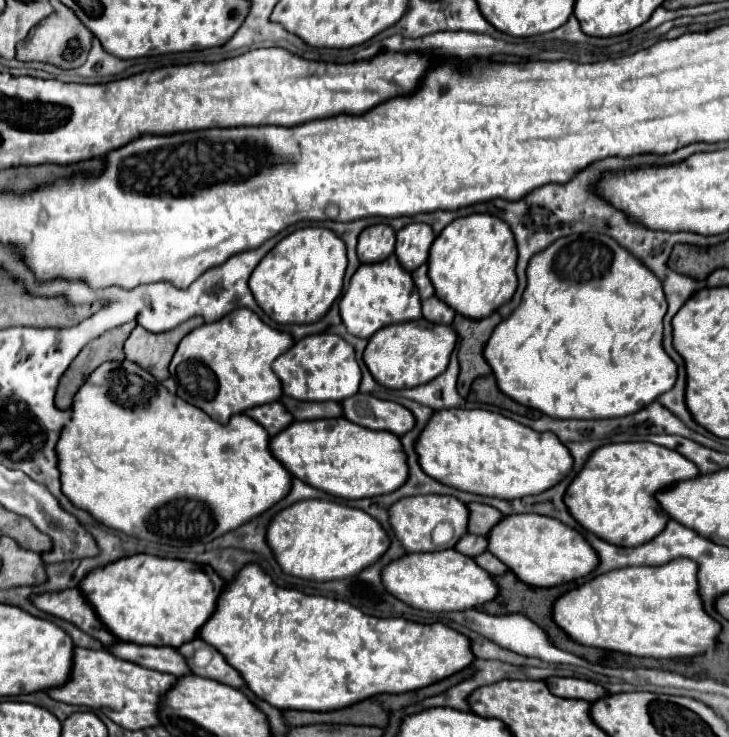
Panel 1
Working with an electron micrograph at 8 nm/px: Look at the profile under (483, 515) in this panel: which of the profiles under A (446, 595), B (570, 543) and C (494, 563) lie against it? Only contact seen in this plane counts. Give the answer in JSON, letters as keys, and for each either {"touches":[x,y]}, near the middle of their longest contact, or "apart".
{"A":"apart","B":{"touches":[495,525]},"C":"apart"}

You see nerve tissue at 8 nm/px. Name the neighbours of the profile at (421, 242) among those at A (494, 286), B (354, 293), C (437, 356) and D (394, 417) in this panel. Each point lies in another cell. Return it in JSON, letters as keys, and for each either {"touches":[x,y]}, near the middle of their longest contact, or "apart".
{"A":{"touches":[430,248]},"B":{"touches":[402,265]},"C":"apart","D":"apart"}

